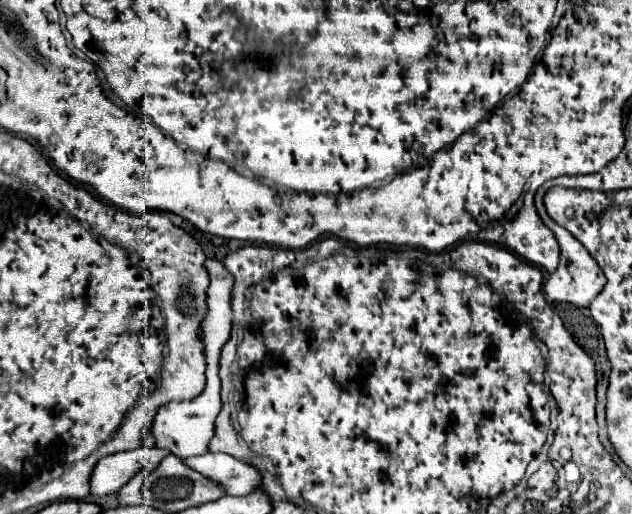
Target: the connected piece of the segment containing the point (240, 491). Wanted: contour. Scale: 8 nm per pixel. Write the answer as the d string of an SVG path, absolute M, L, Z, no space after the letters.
M208 452L202 456L192 456L184 462L188 462L192 470L200 472L208 480L220 484L220 488L228 496L246 496L248 492L256 490L256 486L260 484L260 474L252 466L228 454Z

